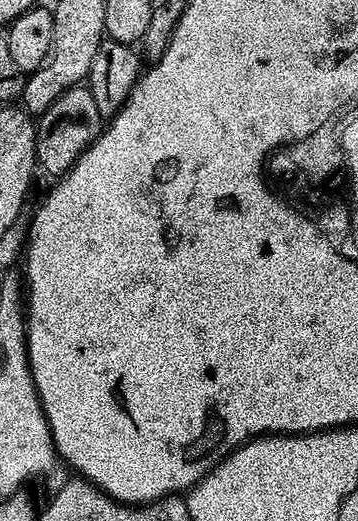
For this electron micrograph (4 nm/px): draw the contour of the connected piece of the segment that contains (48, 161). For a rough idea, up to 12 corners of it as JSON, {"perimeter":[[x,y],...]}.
{"perimeter":[[90,87],[38,117],[35,159],[58,178],[105,127]]}

